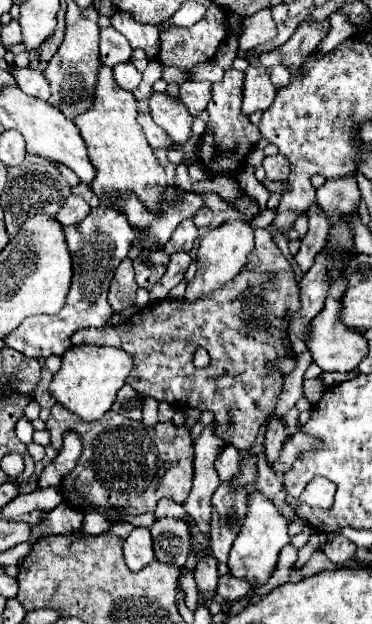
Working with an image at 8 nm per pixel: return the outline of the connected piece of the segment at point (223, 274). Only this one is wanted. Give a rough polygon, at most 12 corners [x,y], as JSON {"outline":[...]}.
{"outline":[[228,220],[200,240],[184,298],[230,282],[254,250],[252,226]]}

